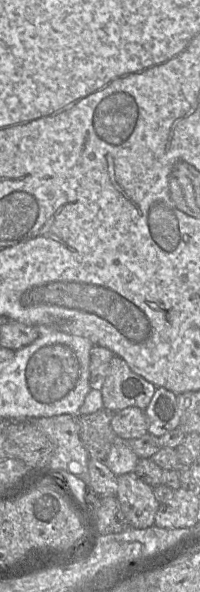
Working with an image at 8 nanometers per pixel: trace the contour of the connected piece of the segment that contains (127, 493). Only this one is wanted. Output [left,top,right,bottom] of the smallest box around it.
[116,472,159,529]

